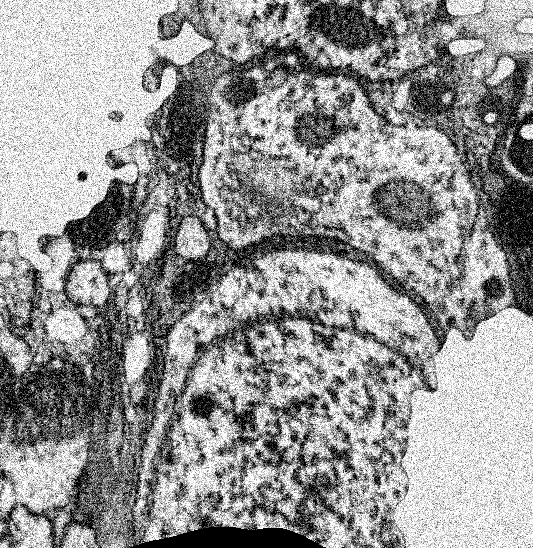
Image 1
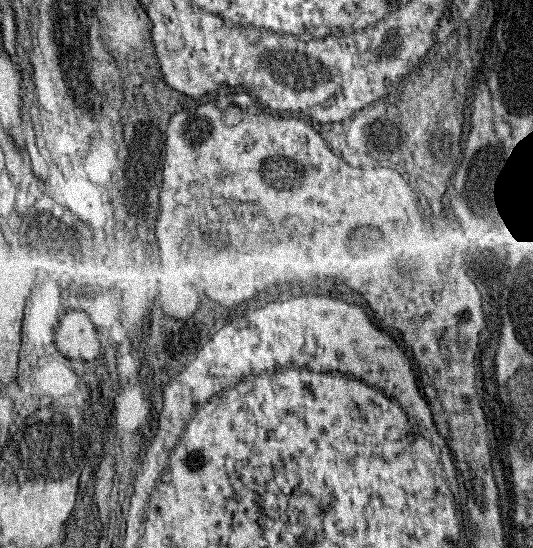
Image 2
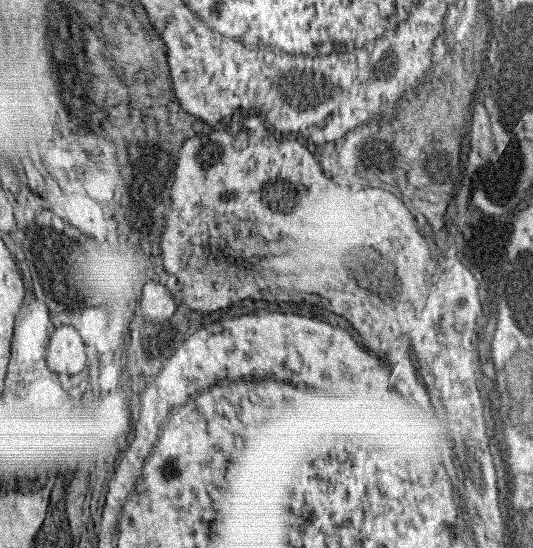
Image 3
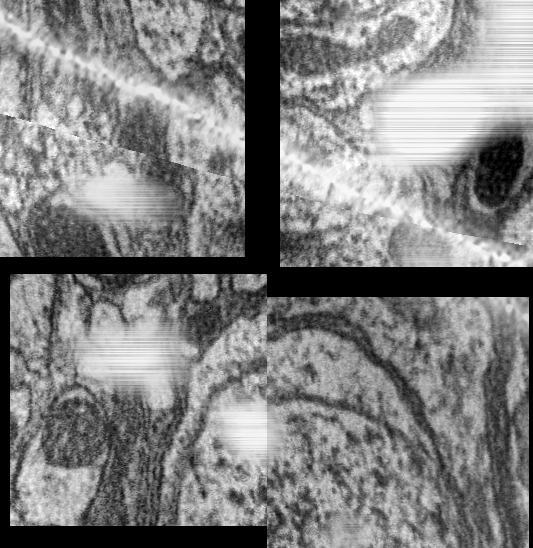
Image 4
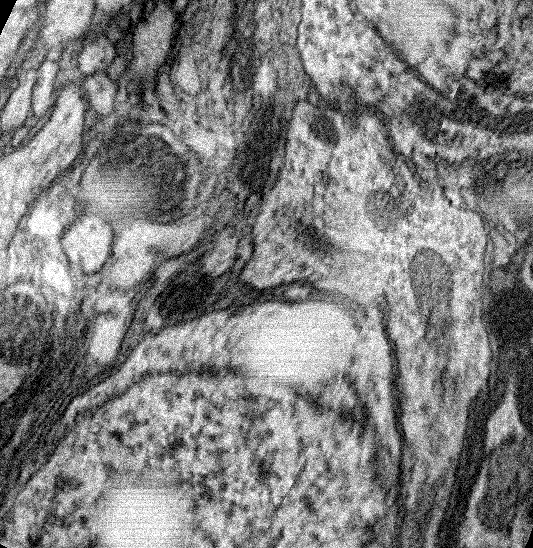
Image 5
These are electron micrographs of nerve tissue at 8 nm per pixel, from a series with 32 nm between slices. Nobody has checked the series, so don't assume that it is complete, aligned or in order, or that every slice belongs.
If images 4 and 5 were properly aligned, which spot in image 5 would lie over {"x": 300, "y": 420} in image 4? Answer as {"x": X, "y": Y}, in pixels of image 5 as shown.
{"x": 253, "y": 402}

